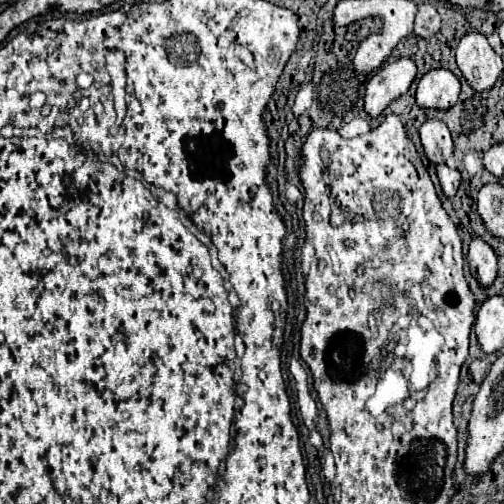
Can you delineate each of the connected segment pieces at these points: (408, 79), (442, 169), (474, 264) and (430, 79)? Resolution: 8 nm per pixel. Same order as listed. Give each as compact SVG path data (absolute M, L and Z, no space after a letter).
M410 57L386 61L368 81L364 109L370 117L378 117L390 101L408 91L416 77L416 63Z
M438 163L436 165L436 173L438 173L438 179L440 179L440 185L442 185L442 191L446 197L454 197L458 187L460 187L460 171L456 167L450 167L448 163Z
M472 237L468 247L468 263L470 271L480 283L480 287L488 287L496 277L496 253L494 249L482 239Z
M448 69L428 71L416 89L416 103L420 107L432 109L450 109L460 95L460 81Z

